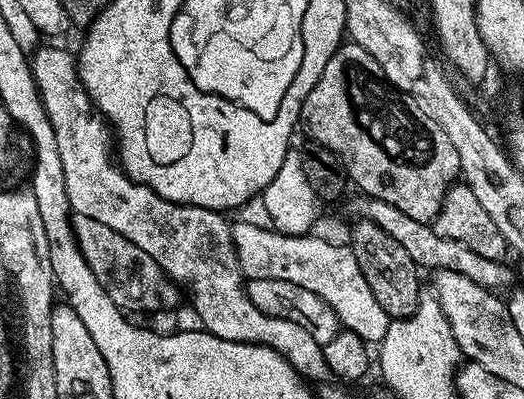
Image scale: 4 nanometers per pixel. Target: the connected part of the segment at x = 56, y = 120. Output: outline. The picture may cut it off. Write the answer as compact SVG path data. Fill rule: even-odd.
M45 46L38 47L31 56L31 76L37 83L39 91L39 100L43 105L45 103L45 112L49 115L49 124L53 127L51 132L52 139L59 142L58 154L63 158L63 178L67 182L67 198L69 199L69 207L72 211L79 215L87 215L89 218L95 218L97 222L103 222L106 226L111 226L111 230L115 230L119 234L123 234L123 238L127 238L131 242L135 242L135 246L139 246L139 250L143 250L147 254L151 254L151 258L155 258L155 262L159 262L161 269L165 271L171 279L173 279L178 286L180 286L193 299L193 308L197 311L197 316L201 319L200 327L212 334L218 336L220 340L230 340L231 342L243 342L244 344L262 344L271 350L275 350L283 358L287 358L287 362L291 362L291 366L300 376L305 377L306 381L325 382L330 379L331 373L328 368L327 358L324 357L323 345L315 342L315 338L311 338L311 334L307 334L307 330L303 330L303 326L298 326L296 322L287 322L287 318L271 318L271 314L263 314L263 310L259 310L259 306L255 306L255 302L251 302L249 297L249 289L246 281L243 279L241 270L241 262L239 259L239 250L233 245L233 229L230 221L225 221L226 218L222 213L213 212L209 208L200 208L199 206L191 206L190 204L176 204L167 198L163 198L159 194L155 194L146 184L136 184L130 176L125 175L124 171L115 163L115 156L109 153L109 147L114 147L115 133L108 120L97 111L93 99L88 92L81 85L79 73L75 63L74 53L64 52L61 48L45 48Z

